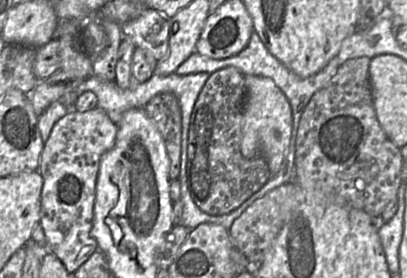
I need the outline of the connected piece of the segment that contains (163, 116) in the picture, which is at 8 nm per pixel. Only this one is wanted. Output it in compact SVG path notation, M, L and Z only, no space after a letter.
M160 93L147 103L145 111L163 138L170 160L169 178L178 179L182 136L182 115L178 100L172 93Z

